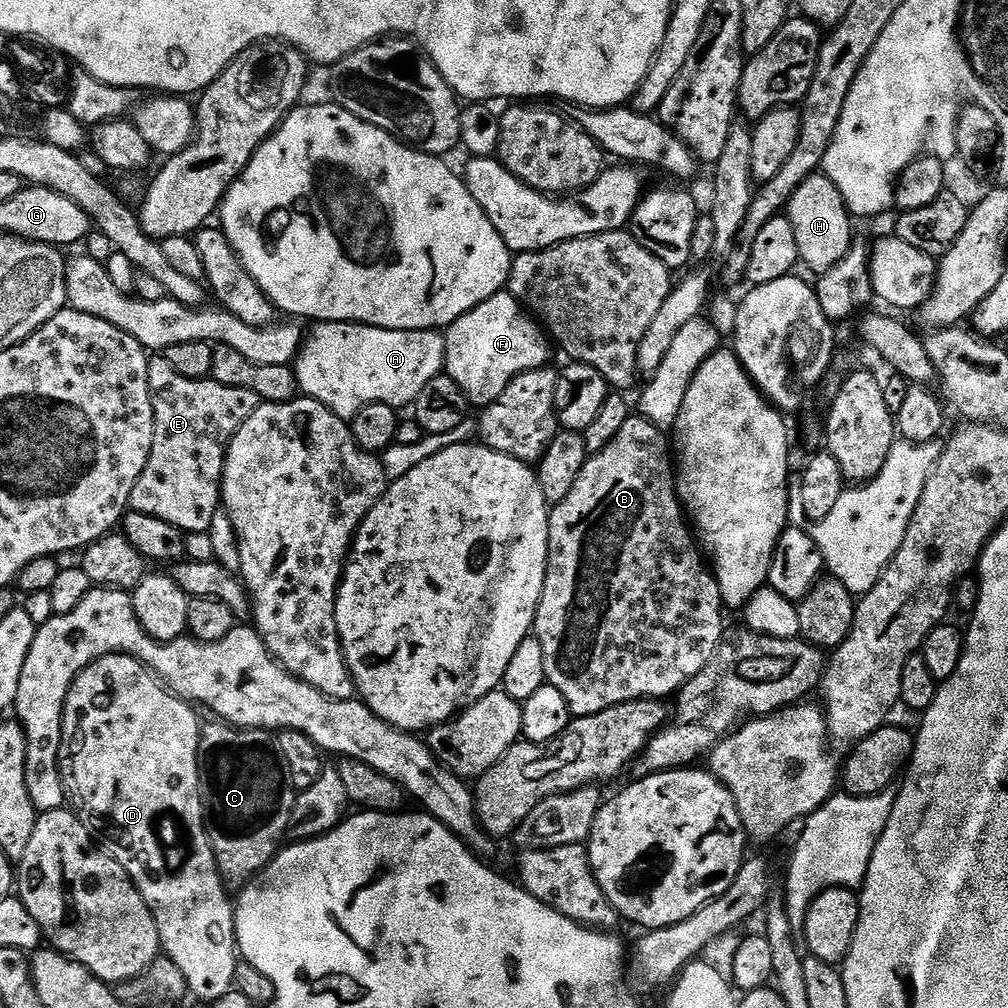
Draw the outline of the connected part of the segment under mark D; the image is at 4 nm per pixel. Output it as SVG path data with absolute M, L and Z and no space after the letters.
M103 656L101 660L96 660L81 672L80 677L72 683L72 689L64 703L60 777L64 780L64 795L71 811L76 813L76 817L88 827L89 832L95 834L101 841L109 840L112 843L110 846L107 845L108 855L113 856L128 871L128 877L136 883L136 888L142 894L146 906L150 906L154 914L154 922L158 926L160 947L174 962L174 966L182 970L182 978L186 978L189 993L193 997L196 995L200 1000L211 1002L233 991L238 949L234 900L233 897L228 897L230 892L220 876L214 850L210 846L210 838L204 825L204 803L200 797L200 771L198 770L198 746L202 720L196 717L196 712L197 709L193 705L186 700L178 699L174 693L168 691L167 687L148 671L148 667L139 664L133 656Z

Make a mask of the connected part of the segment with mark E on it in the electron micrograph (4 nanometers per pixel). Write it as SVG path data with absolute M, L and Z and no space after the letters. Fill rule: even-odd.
M162 354L149 359L148 381L154 406L154 442L146 470L142 470L132 491L131 511L162 518L162 522L170 522L186 534L207 532L214 514L222 508L220 483L226 445L262 401L250 390L222 386L211 378L182 378Z

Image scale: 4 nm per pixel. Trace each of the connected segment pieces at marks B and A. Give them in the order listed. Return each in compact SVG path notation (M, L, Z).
M633 414L628 417L626 426L618 430L618 438L614 438L610 446L589 455L582 474L578 474L578 482L574 482L574 490L570 490L566 502L551 509L548 518L546 582L542 586L542 598L538 602L534 625L534 634L542 646L542 655L546 662L546 681L562 690L562 698L566 698L573 717L576 718L598 714L602 710L610 710L610 706L618 706L631 700L663 701L664 696L675 697L680 688L686 686L690 678L698 675L708 665L710 658L714 658L714 650L724 639L726 631L724 620L720 617L720 612L724 611L724 599L720 597L716 577L710 571L694 539L694 532L686 519L684 509L680 507L680 497L676 494L674 456L670 451L669 437L659 432L643 416Z
M316 322L311 325L312 333L303 337L300 352L297 354L294 367L296 370L296 383L299 391L303 393L309 400L317 400L322 402L322 406L326 406L332 413L345 422L351 421L354 414L358 414L358 410L362 410L362 406L373 404L374 402L382 402L386 406L403 410L404 407L415 405L418 394L422 394L422 389L426 387L426 382L430 382L435 376L444 372L444 338L439 331L427 328L426 330L390 330L389 328L375 328L369 324L347 324L346 322Z

